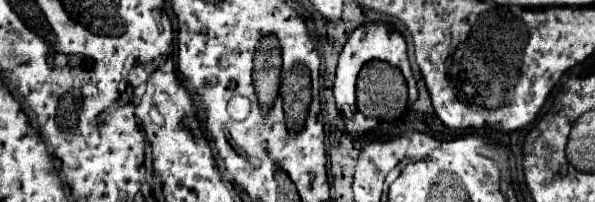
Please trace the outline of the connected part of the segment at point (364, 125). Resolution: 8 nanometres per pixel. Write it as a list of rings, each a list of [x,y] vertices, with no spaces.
[[[364,24],[364,26],[360,26],[360,28],[356,28],[356,30],[350,34],[350,38],[348,38],[348,42],[346,42],[346,46],[344,46],[342,54],[340,54],[338,68],[336,68],[336,80],[334,80],[336,108],[338,108],[338,112],[342,114],[344,124],[346,124],[346,130],[348,130],[348,134],[350,134],[352,138],[362,138],[370,128],[376,126],[374,120],[366,120],[366,118],[364,118],[362,114],[358,114],[356,108],[354,108],[356,78],[358,78],[360,68],[362,68],[368,60],[384,60],[384,62],[396,66],[396,68],[402,72],[402,76],[406,78],[406,82],[408,82],[408,86],[410,86],[410,92],[412,92],[412,98],[418,96],[418,92],[416,92],[416,82],[414,82],[414,78],[412,78],[410,62],[408,62],[408,56],[406,56],[406,42],[404,42],[402,34],[400,34],[396,28],[388,26],[388,24]]]

